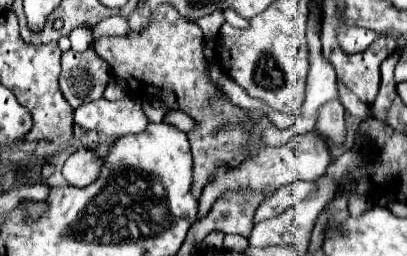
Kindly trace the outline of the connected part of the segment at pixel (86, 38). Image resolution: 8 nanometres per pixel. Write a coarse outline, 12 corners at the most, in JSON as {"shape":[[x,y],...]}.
{"shape":[[90,28],[70,32],[72,50],[84,52],[92,42]]}

